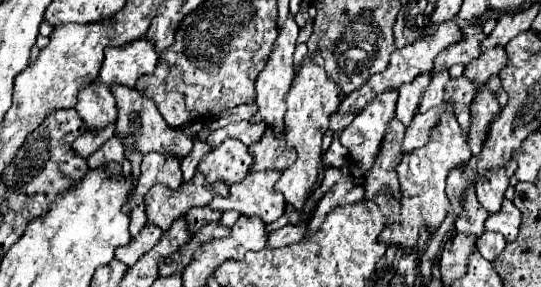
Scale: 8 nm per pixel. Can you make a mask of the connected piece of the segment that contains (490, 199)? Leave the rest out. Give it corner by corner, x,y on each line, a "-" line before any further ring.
512,158
506,164
506,170
496,170
494,174
490,174
490,178
482,178
482,182
478,182
476,198
488,214
500,212
504,192
510,186
510,178
514,176
514,172
516,172
516,162

